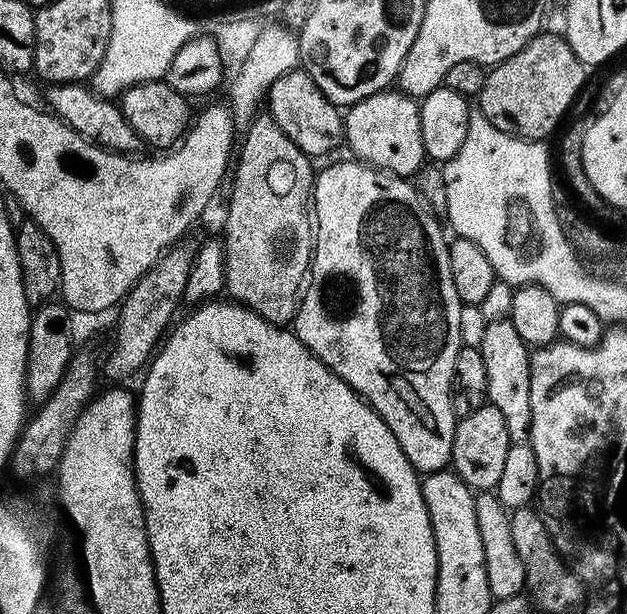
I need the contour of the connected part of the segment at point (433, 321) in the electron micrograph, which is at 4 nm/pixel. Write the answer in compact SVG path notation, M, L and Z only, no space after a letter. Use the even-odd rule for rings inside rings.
M348 160L349 162L337 162L334 166L329 166L325 171L316 175L313 192L311 195L311 210L315 215L315 241L313 244L313 260L309 263L309 276L307 285L304 287L301 295L301 304L297 307L297 316L293 319L291 326L295 331L297 338L319 359L328 370L334 370L341 379L346 382L356 394L361 395L366 402L369 403L374 412L381 417L383 424L387 424L387 428L391 428L391 436L395 436L395 440L399 440L399 448L403 448L403 452L407 456L407 460L411 460L413 467L417 469L418 474L424 476L426 474L434 474L436 470L444 470L453 461L453 437L455 436L455 428L457 427L458 417L453 412L453 383L455 381L453 373L455 372L455 356L462 348L460 338L460 310L463 303L459 300L459 296L455 292L455 280L451 280L451 260L449 259L449 242L445 234L441 231L438 215L434 214L425 201L417 195L417 187L412 181L404 178L398 178L395 174L388 174L385 170L376 170L373 166L367 166L363 162L356 160Z

